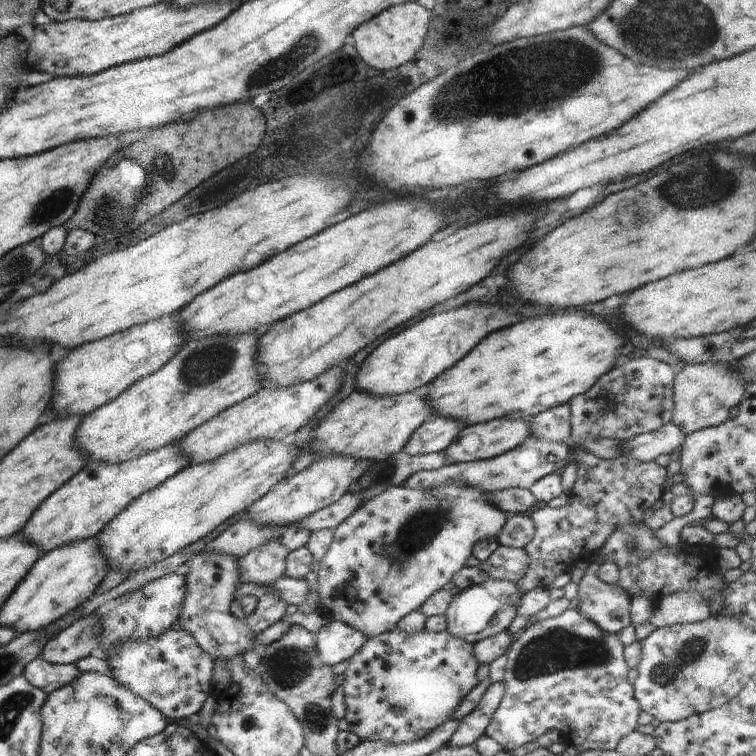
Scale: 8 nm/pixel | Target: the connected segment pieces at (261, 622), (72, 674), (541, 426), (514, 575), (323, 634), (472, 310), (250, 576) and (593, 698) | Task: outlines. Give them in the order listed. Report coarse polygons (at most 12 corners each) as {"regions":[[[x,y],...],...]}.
{"regions":[[[270,591],[259,598],[249,617],[256,634],[285,616],[287,605]],[[36,657],[22,675],[49,695],[76,680],[76,665]],[[568,403],[531,417],[531,436],[571,444]],[[499,544],[478,567],[490,579],[515,583],[527,573],[524,549]],[[342,621],[317,634],[327,665],[349,660],[368,640]],[[464,304],[426,316],[364,359],[355,390],[430,384],[514,312]],[[278,540],[238,558],[241,584],[269,587],[286,576]],[[577,609],[514,637],[486,735],[614,751],[641,712],[617,634]]]}

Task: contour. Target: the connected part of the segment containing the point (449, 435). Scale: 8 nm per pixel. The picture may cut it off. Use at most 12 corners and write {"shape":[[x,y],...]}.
{"shape":[[432,414],[412,433],[404,451],[442,453],[462,426]]}

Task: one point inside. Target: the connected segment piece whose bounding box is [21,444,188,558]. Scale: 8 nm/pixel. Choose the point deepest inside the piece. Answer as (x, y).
(79, 509)

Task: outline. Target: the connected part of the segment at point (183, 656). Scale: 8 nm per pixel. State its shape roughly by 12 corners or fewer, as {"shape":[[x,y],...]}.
{"shape":[[177,621],[107,658],[130,692],[184,721],[216,662]]}

